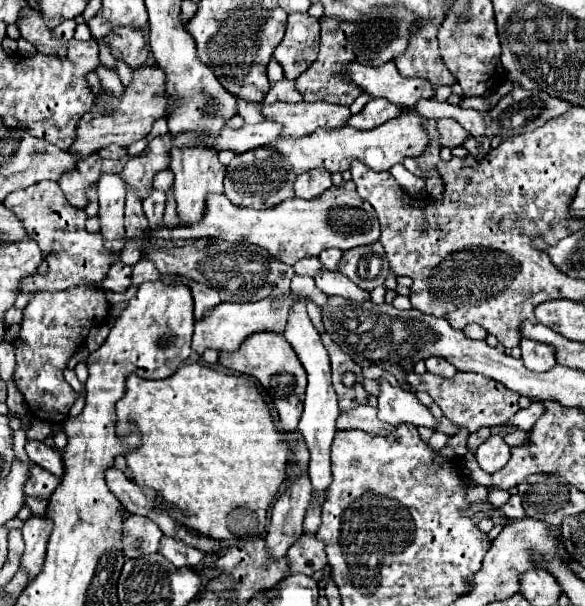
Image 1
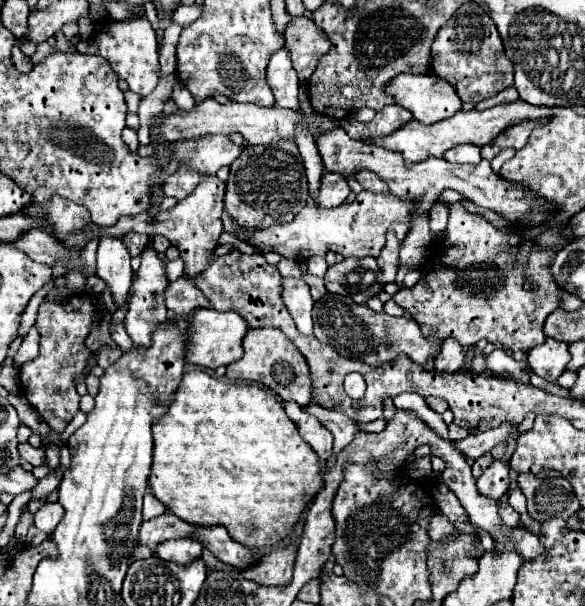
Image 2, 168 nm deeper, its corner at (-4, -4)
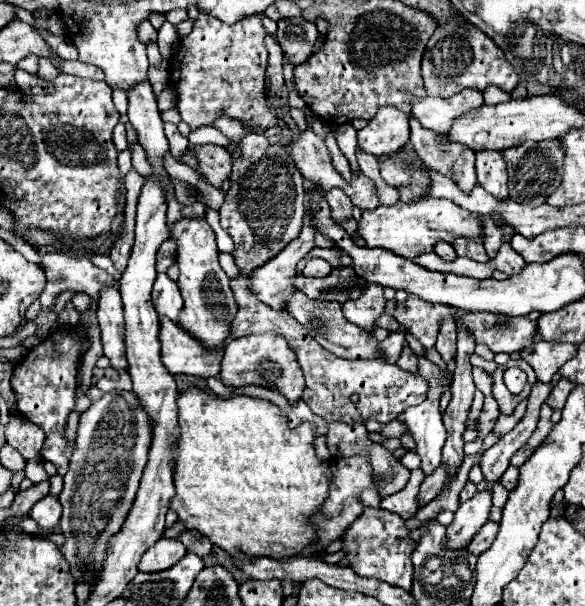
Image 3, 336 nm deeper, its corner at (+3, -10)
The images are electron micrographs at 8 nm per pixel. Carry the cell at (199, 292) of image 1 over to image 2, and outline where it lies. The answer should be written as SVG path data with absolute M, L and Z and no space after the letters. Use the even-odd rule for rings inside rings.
M185 276L177 278L175 282L171 282L167 286L165 298L167 298L167 310L177 316L189 316L197 308L211 306L211 302L205 298L205 294L197 286L193 286L193 282L187 280Z

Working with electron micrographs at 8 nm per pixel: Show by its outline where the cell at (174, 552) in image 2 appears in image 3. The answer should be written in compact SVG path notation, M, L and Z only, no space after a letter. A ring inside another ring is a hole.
M160 538L154 546L150 546L140 564L138 570L140 572L160 572L160 570L168 570L170 566L174 566L182 556L186 554L186 548L180 540L168 540L168 538Z

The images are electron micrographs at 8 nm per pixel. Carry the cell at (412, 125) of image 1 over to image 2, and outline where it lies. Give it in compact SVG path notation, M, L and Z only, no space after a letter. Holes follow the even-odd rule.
M511 102L511 104L499 104L493 106L489 110L477 112L477 110L469 110L469 112L457 112L451 118L439 120L435 124L421 124L415 120L409 120L407 124L403 124L399 130L387 134L387 136L379 136L379 138L371 138L371 144L377 144L381 148L399 152L403 156L403 160L407 164L417 164L423 162L431 156L435 158L443 158L443 154L457 144L469 142L475 146L485 146L485 142L491 142L491 138L495 138L495 134L499 134L499 130L505 130L505 126L511 126L511 122L523 122L523 118L541 118L543 114L551 114L551 108L539 108L539 106L531 106L527 102Z

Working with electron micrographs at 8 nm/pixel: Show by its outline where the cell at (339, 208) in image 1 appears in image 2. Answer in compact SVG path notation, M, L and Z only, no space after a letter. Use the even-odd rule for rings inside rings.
M361 192L351 204L341 204L331 210L323 208L313 208L305 206L291 222L275 222L269 228L247 228L239 226L233 222L241 232L245 232L247 244L257 248L257 252L267 254L267 252L277 252L283 258L299 258L299 260L309 260L313 256L325 256L329 250L339 252L343 256L379 256L379 252L385 246L385 232L389 228L395 230L397 238L403 240L407 230L409 230L409 220L411 220L411 202L403 202L401 198L383 196L383 194L371 194L371 192Z

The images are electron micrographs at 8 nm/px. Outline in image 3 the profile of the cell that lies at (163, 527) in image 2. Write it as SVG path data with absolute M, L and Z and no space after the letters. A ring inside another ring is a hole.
M186 530L184 534L180 534L178 540L188 548L188 552L194 552L194 554L198 554L202 558L212 552L212 542L206 536L202 536L200 532L196 532L196 530Z

